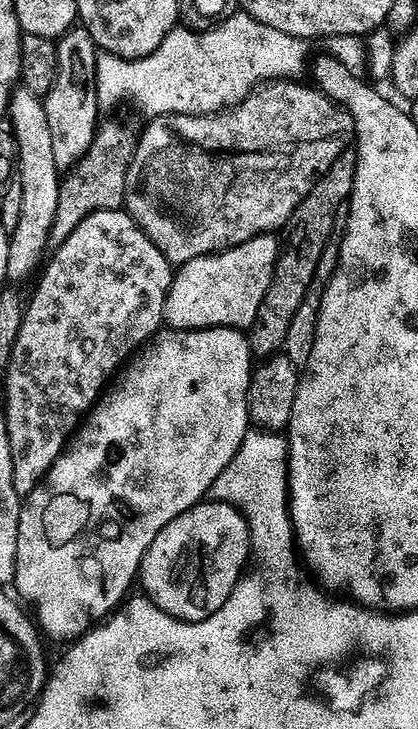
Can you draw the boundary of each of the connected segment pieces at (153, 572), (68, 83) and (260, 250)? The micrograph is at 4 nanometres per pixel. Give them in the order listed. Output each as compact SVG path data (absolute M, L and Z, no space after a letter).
M201 502L190 511L184 512L170 526L166 526L154 538L150 550L144 555L144 562L140 565L139 583L144 583L147 599L155 602L166 614L175 620L182 620L186 624L197 624L209 620L234 594L242 579L241 573L227 572L227 568L235 566L239 560L253 559L252 530L248 524L248 517L235 508L233 504L217 504L215 502Z
M76 26L65 36L59 37L56 53L58 74L54 86L43 97L43 101L50 122L50 132L54 134L50 156L58 167L70 170L86 154L102 123L102 109L98 98L98 62L102 52L91 32L84 26Z
M275 235L259 236L241 248L194 258L179 269L168 295L166 324L178 332L202 332L205 328L251 330L256 327L282 255Z

